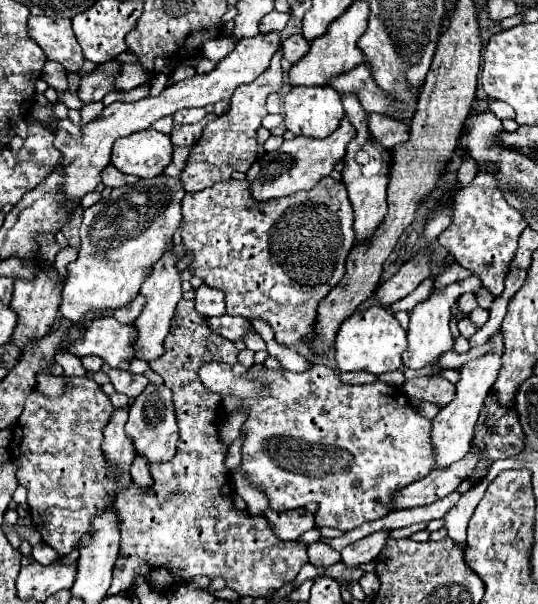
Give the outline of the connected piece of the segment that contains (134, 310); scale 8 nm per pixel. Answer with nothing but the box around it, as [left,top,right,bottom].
[114,294,146,324]

